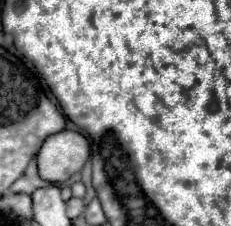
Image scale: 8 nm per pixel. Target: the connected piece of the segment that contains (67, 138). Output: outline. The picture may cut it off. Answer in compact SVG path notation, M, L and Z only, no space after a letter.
M62 130L46 138L38 152L38 172L46 182L58 184L80 172L90 158L90 142L74 130Z

